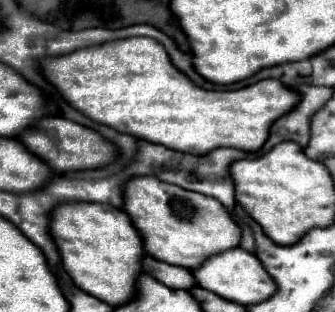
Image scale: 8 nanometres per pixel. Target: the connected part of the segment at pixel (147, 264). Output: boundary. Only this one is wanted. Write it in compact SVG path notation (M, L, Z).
M146 256L142 260L142 268L146 274L154 276L156 280L160 280L162 284L166 284L168 288L182 288L182 290L190 290L192 286L196 286L194 276L190 274L190 270L182 270L182 266L170 266L166 262L158 262L152 256Z

